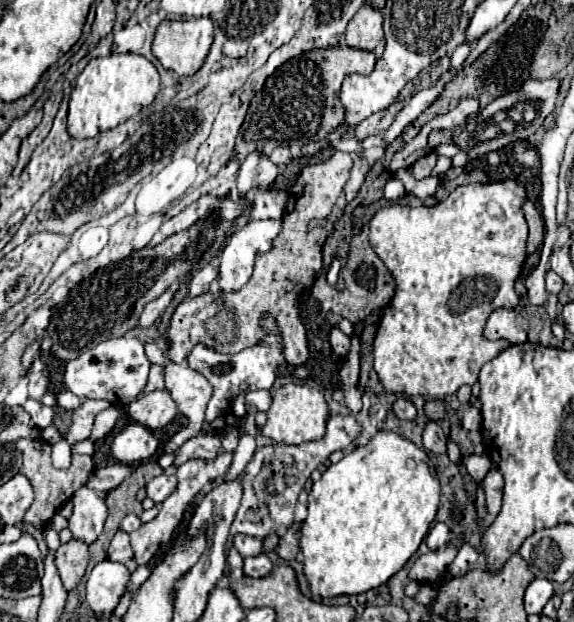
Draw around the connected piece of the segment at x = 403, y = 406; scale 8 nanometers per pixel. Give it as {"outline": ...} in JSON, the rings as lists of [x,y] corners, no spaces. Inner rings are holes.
{"outline":[[[400,397],[400,399],[394,401],[394,413],[396,413],[396,417],[400,417],[400,419],[408,419],[408,421],[412,421],[412,419],[416,417],[416,407],[412,405],[410,399]]]}

